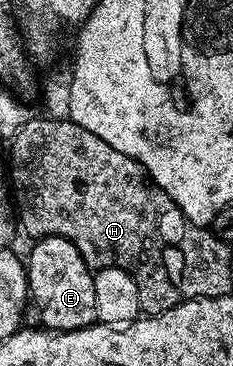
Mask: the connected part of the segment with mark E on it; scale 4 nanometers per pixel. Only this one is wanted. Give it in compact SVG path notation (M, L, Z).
M42 236L26 256L28 290L33 305L40 307L39 323L54 332L73 332L97 323L94 272L78 254L78 246L61 236Z

